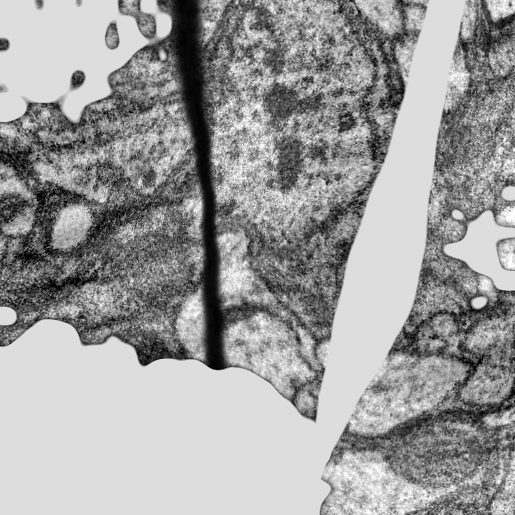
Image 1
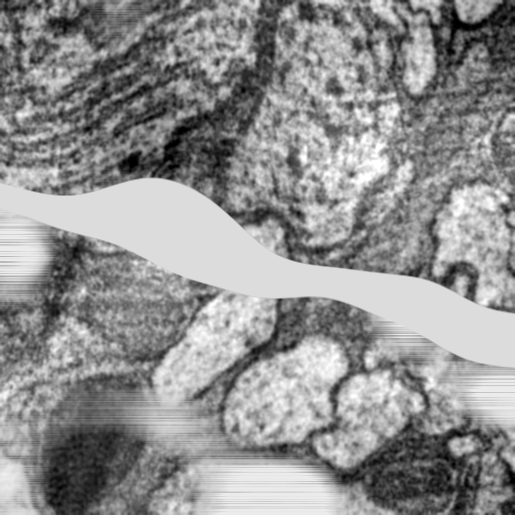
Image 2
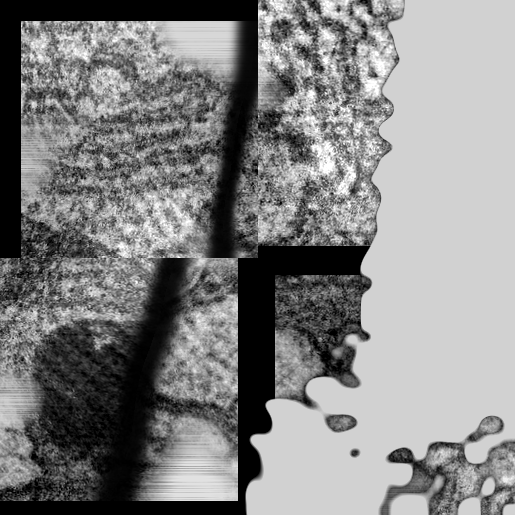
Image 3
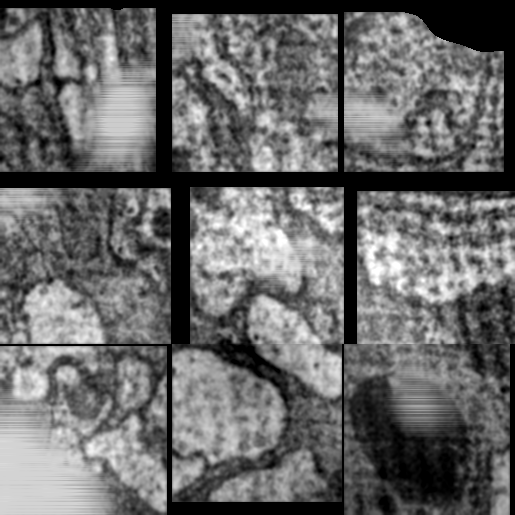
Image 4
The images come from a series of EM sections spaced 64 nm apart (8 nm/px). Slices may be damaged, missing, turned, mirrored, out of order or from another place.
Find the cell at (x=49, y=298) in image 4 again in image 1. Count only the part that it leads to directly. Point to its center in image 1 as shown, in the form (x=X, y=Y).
(x=514, y=254)

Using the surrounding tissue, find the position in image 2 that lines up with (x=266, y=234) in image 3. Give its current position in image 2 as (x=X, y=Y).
(x=322, y=235)

